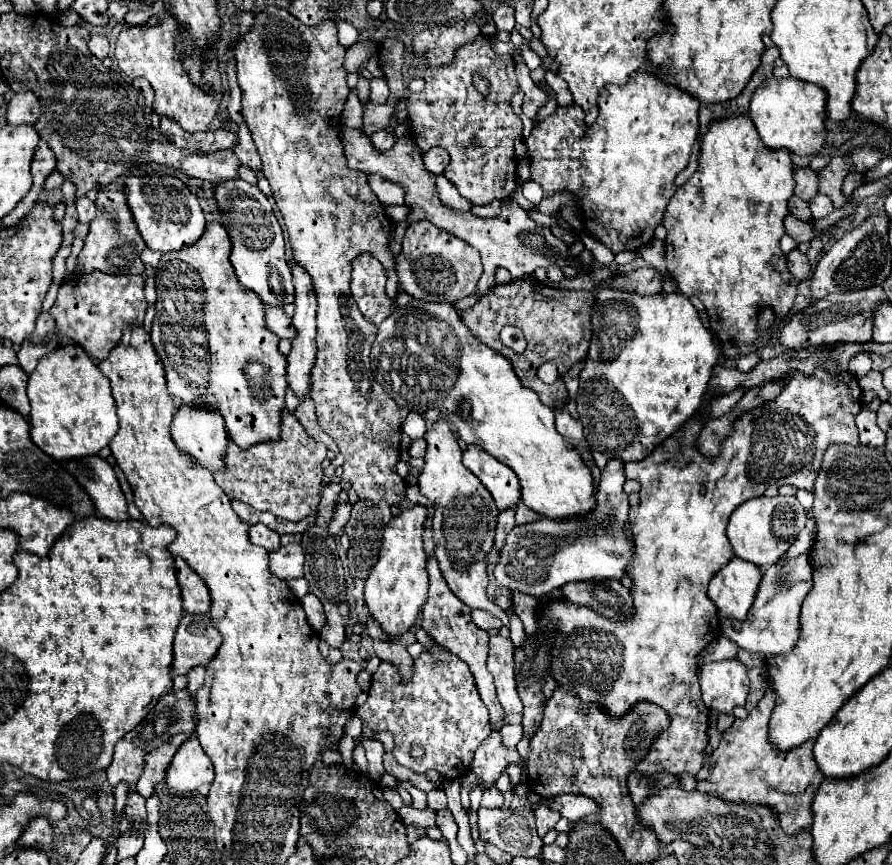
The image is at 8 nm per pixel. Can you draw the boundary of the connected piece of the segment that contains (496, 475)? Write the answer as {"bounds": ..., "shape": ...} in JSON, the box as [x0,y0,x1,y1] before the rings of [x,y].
{"bounds":[463,444,519,510],"shape":[[[475,444],[465,448],[463,464],[485,484],[499,510],[517,506],[519,480],[515,478],[515,472],[509,466],[491,458],[481,446],[475,446]]]}

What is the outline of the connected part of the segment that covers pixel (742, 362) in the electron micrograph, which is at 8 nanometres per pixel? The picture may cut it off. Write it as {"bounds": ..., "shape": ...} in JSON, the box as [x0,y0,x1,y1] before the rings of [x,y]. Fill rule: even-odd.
{"bounds":[737,352,761,370],"shape":[[[753,352],[753,354],[749,354],[749,356],[737,358],[737,368],[739,368],[739,370],[753,370],[759,362],[761,362],[761,354],[759,354],[759,352]]]}

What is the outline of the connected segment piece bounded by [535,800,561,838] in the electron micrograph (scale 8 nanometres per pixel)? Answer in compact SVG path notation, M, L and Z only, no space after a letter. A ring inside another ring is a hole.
M541 800L535 810L535 818L537 818L537 832L543 838L551 828L555 828L561 816L555 814L555 810L547 810L547 800Z

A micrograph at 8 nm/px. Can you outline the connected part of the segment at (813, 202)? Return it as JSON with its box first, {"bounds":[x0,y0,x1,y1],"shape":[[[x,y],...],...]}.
{"bounds":[809,193,833,220],"shape":[[[818,193],[814,198],[809,200],[809,207],[811,212],[813,212],[813,218],[819,220],[819,218],[825,218],[827,214],[833,212],[833,204],[828,196]]]}

